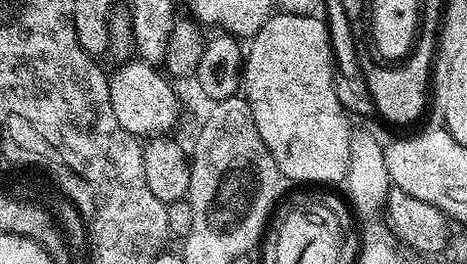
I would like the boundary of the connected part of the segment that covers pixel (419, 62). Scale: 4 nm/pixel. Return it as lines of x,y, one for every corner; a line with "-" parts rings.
431,31
420,32
414,53
407,55
398,63
371,65
372,54
368,53
363,51
359,54
359,72
362,84
367,84
367,93
371,96
376,111
395,125
413,124
426,111
427,101
429,105
429,86
433,81
433,58
437,53
436,34

